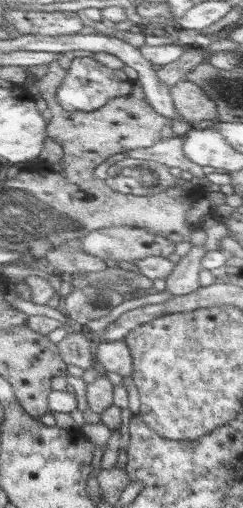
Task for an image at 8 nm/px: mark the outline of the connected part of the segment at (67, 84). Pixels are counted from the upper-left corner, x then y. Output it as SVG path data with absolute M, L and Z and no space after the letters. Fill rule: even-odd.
M90 57L74 58L69 65L65 78L56 90L57 104L67 111L91 112L106 105L106 102L126 97L132 91L133 81L130 81L121 70L109 70Z

